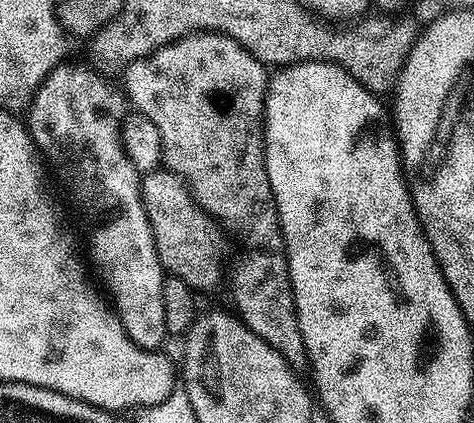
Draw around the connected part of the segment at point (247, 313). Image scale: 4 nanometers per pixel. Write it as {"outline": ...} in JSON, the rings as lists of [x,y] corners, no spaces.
{"outline":[[[191,32],[188,36],[184,36],[180,40],[175,40],[172,44],[167,44],[158,50],[154,50],[146,58],[138,58],[134,62],[130,62],[130,66],[126,66],[122,73],[122,87],[125,97],[130,101],[131,107],[133,104],[136,107],[133,109],[139,115],[150,118],[150,122],[154,122],[154,126],[158,126],[158,134],[162,134],[163,167],[167,171],[182,177],[188,183],[192,197],[217,222],[223,225],[231,235],[233,232],[240,239],[240,257],[237,258],[236,265],[233,268],[231,265],[230,268],[230,280],[232,276],[232,300],[236,303],[237,309],[235,308],[235,311],[238,313],[240,319],[244,321],[246,327],[254,330],[254,334],[258,334],[258,338],[262,338],[262,342],[274,346],[274,350],[278,350],[278,354],[282,354],[282,358],[286,358],[286,362],[293,370],[301,370],[300,368],[307,369],[309,367],[308,355],[306,354],[306,346],[302,342],[302,330],[298,326],[296,303],[294,302],[292,283],[290,282],[290,274],[288,273],[288,255],[284,249],[284,239],[282,238],[282,230],[280,229],[278,210],[274,202],[274,194],[270,190],[270,178],[266,174],[266,162],[264,161],[264,95],[268,93],[269,79],[270,72],[265,64],[258,62],[258,58],[254,58],[254,54],[247,52],[234,38],[223,36],[221,32]]]}

